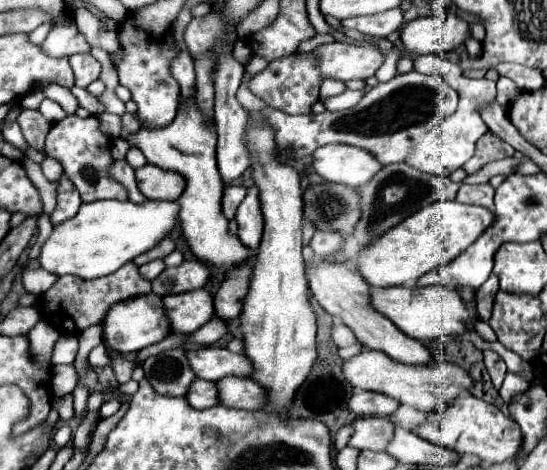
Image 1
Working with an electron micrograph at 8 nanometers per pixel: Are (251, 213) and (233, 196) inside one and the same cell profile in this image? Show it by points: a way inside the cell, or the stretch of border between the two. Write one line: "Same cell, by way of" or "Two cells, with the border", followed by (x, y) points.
Two cells, with the border (235, 218), (237, 209), (239, 208), (241, 201), (243, 201), (243, 199), (247, 196), (247, 189)

